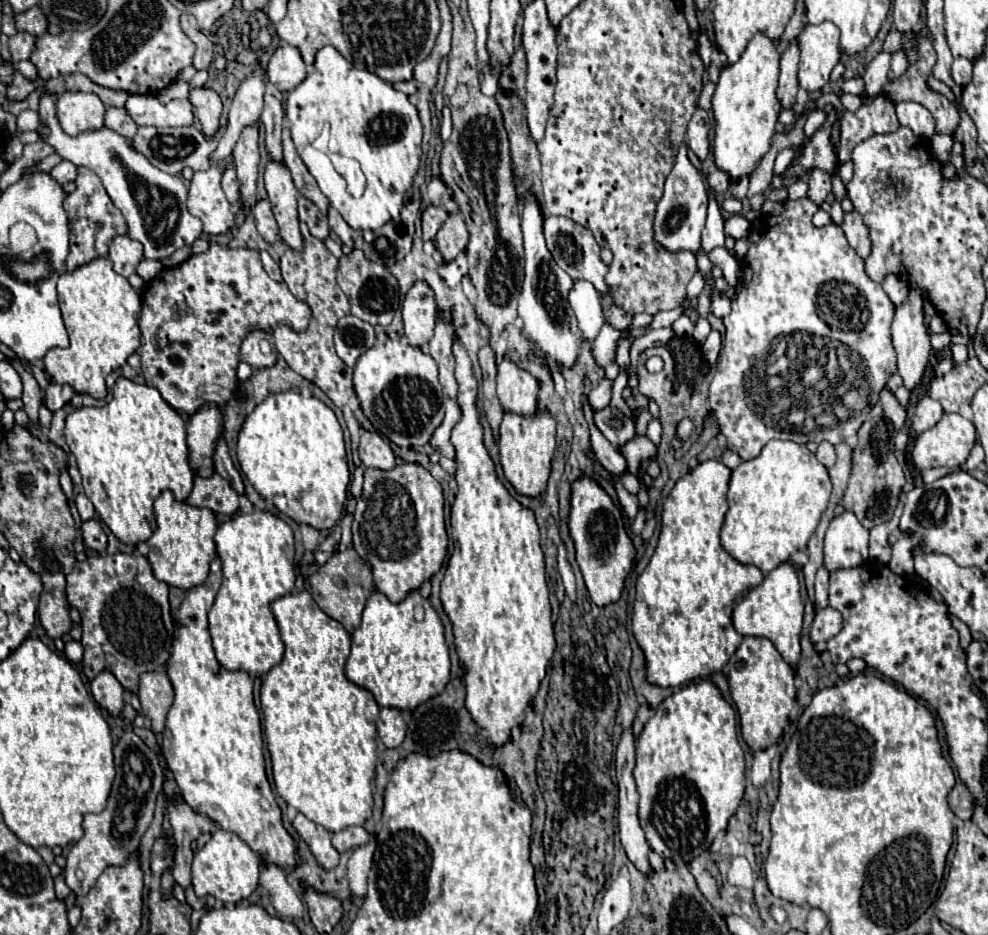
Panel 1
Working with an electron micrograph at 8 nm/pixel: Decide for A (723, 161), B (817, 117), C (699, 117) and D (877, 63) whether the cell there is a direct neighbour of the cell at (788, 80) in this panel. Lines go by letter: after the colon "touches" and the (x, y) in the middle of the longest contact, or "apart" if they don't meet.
A: touches (777, 80)
B: apart
C: apart
D: apart

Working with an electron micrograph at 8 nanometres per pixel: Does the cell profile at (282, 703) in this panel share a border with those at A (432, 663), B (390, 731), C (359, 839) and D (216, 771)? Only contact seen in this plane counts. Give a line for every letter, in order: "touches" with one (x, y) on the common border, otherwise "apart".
A: touches (353, 681)
B: touches (376, 726)
C: touches (347, 827)
D: touches (263, 734)

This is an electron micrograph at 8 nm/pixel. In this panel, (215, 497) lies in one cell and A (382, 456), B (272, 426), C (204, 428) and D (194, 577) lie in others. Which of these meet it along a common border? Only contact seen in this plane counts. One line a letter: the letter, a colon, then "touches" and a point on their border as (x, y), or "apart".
A: apart
B: apart
C: touches (203, 475)
D: touches (201, 507)

